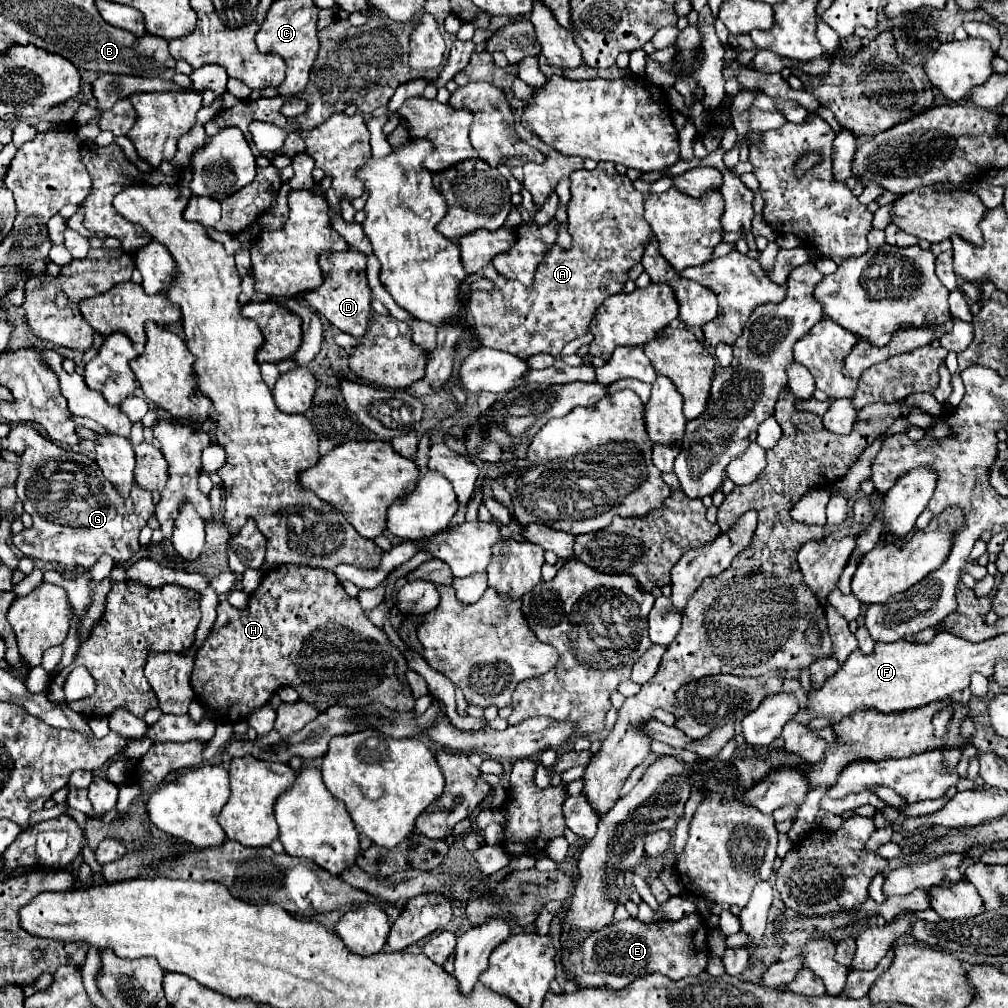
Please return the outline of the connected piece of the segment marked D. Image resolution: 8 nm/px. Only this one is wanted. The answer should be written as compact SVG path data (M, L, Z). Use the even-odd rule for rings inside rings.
M343 251L343 253L321 253L319 265L323 271L323 285L315 291L307 291L303 299L321 315L329 319L331 325L337 329L353 335L353 337L363 337L369 327L369 317L371 317L371 287L367 285L367 257L361 255L359 251Z

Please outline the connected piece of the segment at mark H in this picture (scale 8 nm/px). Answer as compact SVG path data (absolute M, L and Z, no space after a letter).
M279 565L267 571L259 587L249 595L247 609L235 609L227 601L219 603L217 621L195 657L191 687L197 701L211 713L215 711L215 721L229 725L247 719L283 685L293 687L299 697L319 713L327 711L329 705L361 707L371 703L381 703L393 711L411 711L415 699L411 691L403 691L405 669L407 663L399 649L391 645L383 629L377 629L367 619L359 601L345 593L335 573L307 565Z

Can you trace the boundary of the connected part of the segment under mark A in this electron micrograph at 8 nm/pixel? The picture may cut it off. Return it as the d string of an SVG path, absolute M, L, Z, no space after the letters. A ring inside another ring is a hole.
M597 163L593 171L575 171L571 175L571 201L567 205L569 233L573 237L571 249L561 251L557 245L551 247L549 255L545 255L545 259L539 263L531 287L507 281L501 289L471 293L469 313L473 317L477 337L481 337L481 345L509 351L521 359L529 359L539 353L549 353L555 357L569 341L581 337L587 331L601 301L619 293L623 283L629 279L627 271L641 261L643 241L647 241L651 233L647 221L643 219L643 201L645 197L635 191L631 179L617 173L615 163Z

